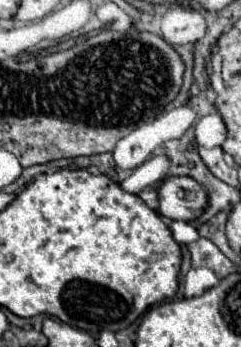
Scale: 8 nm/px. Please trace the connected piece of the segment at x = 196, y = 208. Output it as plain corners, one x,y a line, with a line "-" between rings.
168,177
158,187
158,213
168,219
192,221
204,211
204,189
192,177

